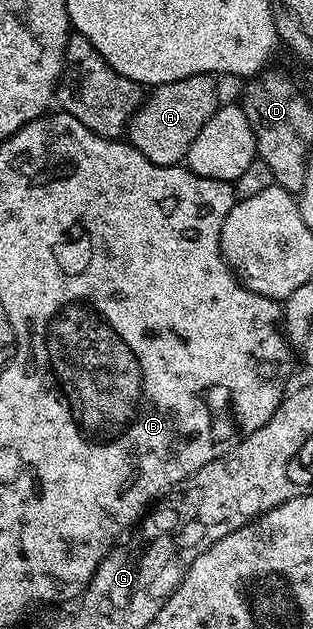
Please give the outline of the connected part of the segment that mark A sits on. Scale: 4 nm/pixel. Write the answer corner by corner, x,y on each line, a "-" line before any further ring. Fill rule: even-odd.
205,73
180,79
176,83
153,86
129,123
129,144
157,165
182,165
192,139
200,135
200,127
204,127
204,123
208,123
218,110
220,98
214,81
217,80
211,74

